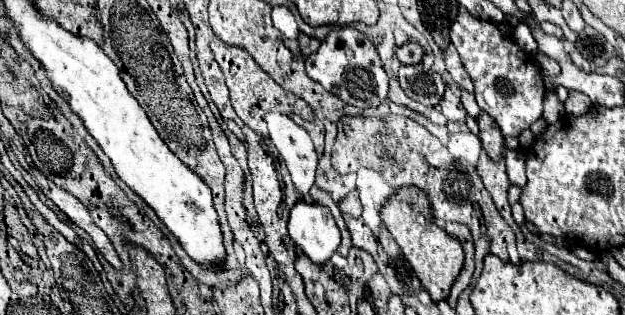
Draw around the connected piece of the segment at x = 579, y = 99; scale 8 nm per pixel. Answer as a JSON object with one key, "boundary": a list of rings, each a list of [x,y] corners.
{"boundary":[[[569,91],[569,97],[567,97],[567,113],[569,115],[583,115],[589,107],[591,107],[591,101],[587,95],[583,95],[579,91]]]}

